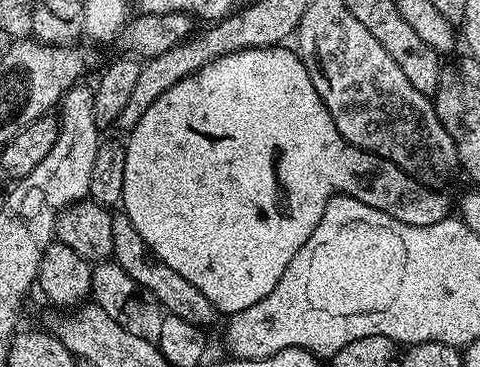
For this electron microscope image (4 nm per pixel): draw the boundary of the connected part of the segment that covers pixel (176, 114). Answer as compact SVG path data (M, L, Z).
M283 44L270 46L269 48L249 48L241 52L233 52L229 56L213 59L209 64L205 64L205 68L201 68L195 74L190 74L185 80L173 84L173 88L169 88L169 92L161 92L161 96L157 96L157 100L153 100L153 104L149 104L149 108L145 108L145 116L141 116L139 123L130 127L128 134L131 135L125 138L127 151L125 152L122 213L127 215L127 218L133 224L133 228L137 230L141 240L145 240L148 248L162 262L169 264L169 268L173 268L173 272L178 272L180 276L185 276L185 280L189 280L189 284L193 288L197 288L197 292L201 292L201 296L205 296L205 300L209 300L209 304L213 304L216 311L223 316L236 314L245 308L253 308L253 304L257 304L257 300L265 300L265 296L269 296L269 292L273 292L273 288L277 288L277 280L281 280L281 276L285 276L285 268L289 268L289 260L293 260L293 256L297 256L297 252L303 247L305 240L309 240L309 236L313 236L313 228L317 228L317 224L321 224L321 216L325 212L325 208L330 204L332 198L340 194L348 194L350 198L361 200L361 204L369 204L369 208L377 208L377 212L385 212L389 216L393 216L393 220L401 220L401 224L409 224L410 226L437 224L441 220L452 217L453 214L453 200L451 204L450 196L442 194L444 192L442 189L426 186L424 182L417 181L416 178L405 173L400 166L393 164L393 160L385 160L381 156L370 154L367 150L358 150L357 147L345 140L345 136L341 136L341 132L337 132L337 124L333 124L333 116L329 116L329 108L325 108L321 96L317 96L317 88L313 88L313 80L309 80L309 72L305 68L302 58L299 57L294 49L286 50L287 48Z

